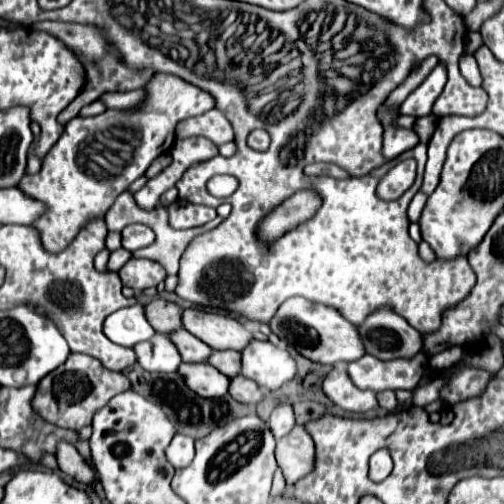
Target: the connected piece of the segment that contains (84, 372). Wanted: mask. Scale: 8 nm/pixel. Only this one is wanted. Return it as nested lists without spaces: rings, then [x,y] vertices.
[[[69,354],[67,362],[49,372],[39,384],[33,398],[33,408],[51,424],[69,430],[81,430],[91,424],[91,418],[101,410],[107,400],[131,388],[131,382],[121,372],[109,372],[99,360],[87,354]]]

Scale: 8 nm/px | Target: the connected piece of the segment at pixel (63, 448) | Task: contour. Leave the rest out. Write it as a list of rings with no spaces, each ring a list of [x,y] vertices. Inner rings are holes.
[[[61,442],[59,448],[57,448],[57,464],[59,464],[61,472],[69,474],[71,478],[75,478],[77,482],[81,482],[85,486],[91,486],[95,482],[93,470],[79,456],[79,452],[71,444],[67,444],[67,442]]]

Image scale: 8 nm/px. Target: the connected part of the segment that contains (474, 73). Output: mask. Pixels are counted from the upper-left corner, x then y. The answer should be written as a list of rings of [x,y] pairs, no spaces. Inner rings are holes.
[[[465,54],[461,60],[459,60],[459,70],[461,70],[461,76],[471,84],[471,86],[481,86],[481,74],[479,74],[479,68],[477,68],[477,62],[471,54]]]

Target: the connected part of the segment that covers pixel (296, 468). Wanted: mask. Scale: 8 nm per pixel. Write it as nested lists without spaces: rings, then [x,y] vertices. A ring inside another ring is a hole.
[[[295,426],[287,436],[277,440],[275,458],[289,486],[293,486],[293,482],[297,482],[303,474],[311,472],[315,446],[303,426]]]

